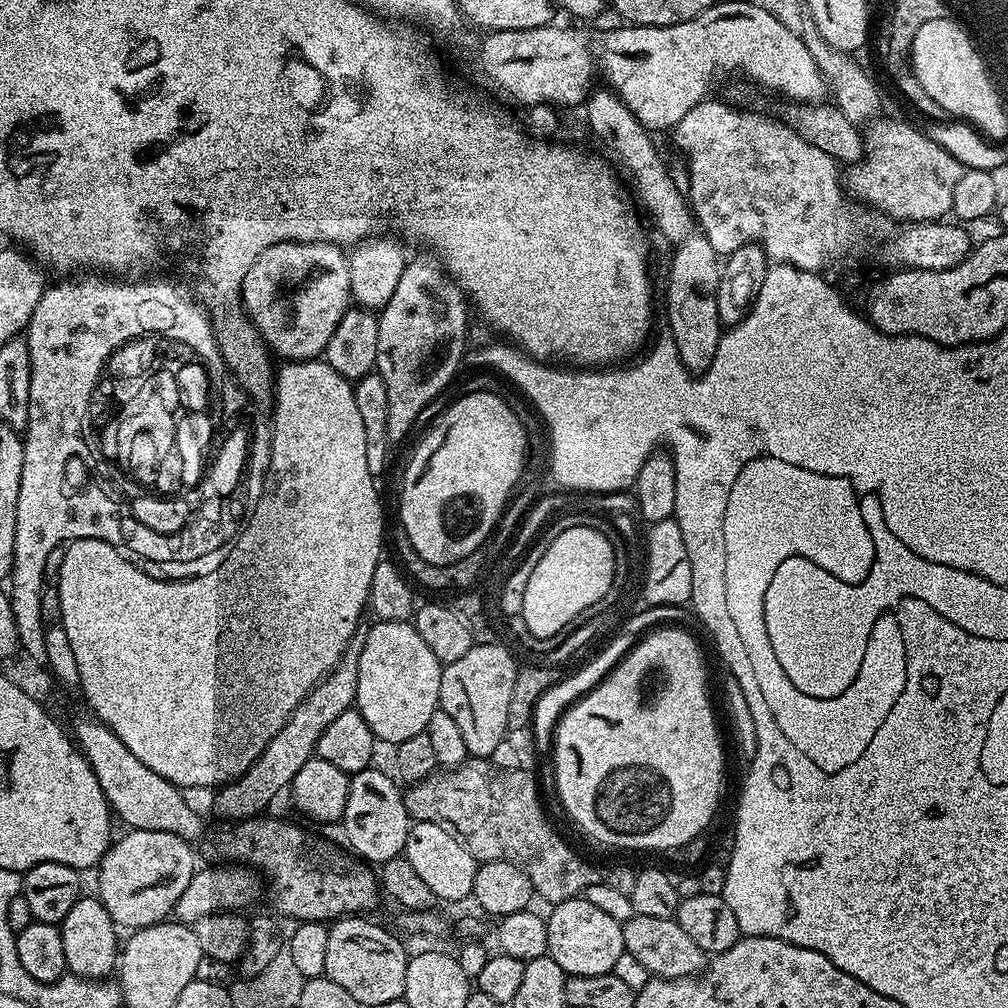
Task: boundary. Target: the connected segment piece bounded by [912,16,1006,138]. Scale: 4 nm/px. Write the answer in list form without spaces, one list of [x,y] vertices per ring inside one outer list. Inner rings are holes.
[[[943,16],[934,22],[926,22],[918,34],[914,34],[914,46],[912,47],[912,71],[916,73],[918,82],[942,110],[948,112],[949,117],[959,118],[967,122],[973,128],[979,130],[985,137],[994,138],[998,134],[1005,133],[1005,116],[1002,107],[996,101],[987,80],[984,79],[983,68],[980,68],[980,62],[976,58],[976,53],[968,46],[968,39],[964,33],[963,23],[952,21],[952,18]]]

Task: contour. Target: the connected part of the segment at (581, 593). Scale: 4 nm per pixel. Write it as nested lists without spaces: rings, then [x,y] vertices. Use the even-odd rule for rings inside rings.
[[[586,526],[563,531],[543,551],[531,565],[521,610],[528,631],[538,639],[558,634],[569,627],[571,620],[579,621],[585,613],[595,609],[611,587],[616,568],[615,550],[610,542],[598,530]]]

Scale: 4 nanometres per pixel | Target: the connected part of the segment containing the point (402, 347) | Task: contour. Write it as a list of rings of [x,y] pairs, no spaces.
[[[422,252],[422,255],[405,263],[393,297],[379,311],[377,320],[378,345],[376,371],[386,383],[386,430],[389,443],[405,438],[422,410],[449,384],[455,376],[466,348],[468,330],[468,302],[465,293],[444,271],[439,259]]]

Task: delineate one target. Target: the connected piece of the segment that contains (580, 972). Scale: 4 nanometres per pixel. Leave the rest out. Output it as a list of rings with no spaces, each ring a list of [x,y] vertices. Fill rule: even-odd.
[[[583,898],[575,900],[564,900],[551,909],[552,913],[547,913],[548,922],[548,955],[562,966],[562,970],[568,976],[585,976],[586,974],[606,974],[613,971],[619,962],[620,956],[625,955],[624,950],[624,929],[610,914],[603,910],[598,910],[594,902]]]

